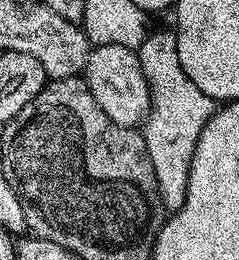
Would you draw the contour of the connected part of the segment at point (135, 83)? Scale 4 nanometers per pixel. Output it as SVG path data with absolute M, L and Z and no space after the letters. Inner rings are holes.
M95 46L89 51L88 61L82 73L82 79L94 94L94 102L118 122L118 126L136 128L143 125L152 104L148 80L140 69L140 57L126 46Z

